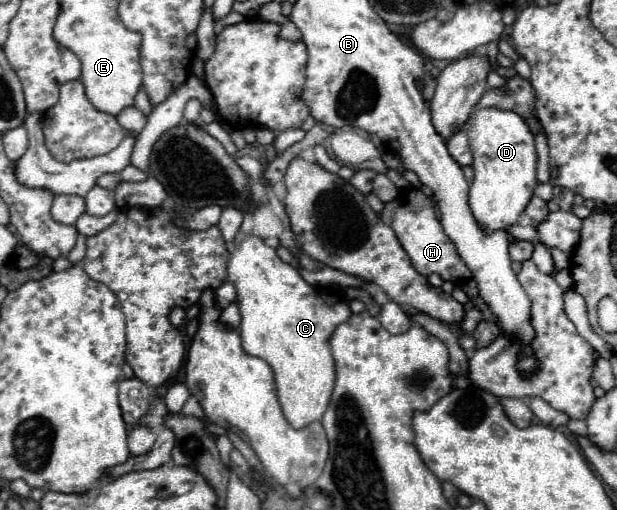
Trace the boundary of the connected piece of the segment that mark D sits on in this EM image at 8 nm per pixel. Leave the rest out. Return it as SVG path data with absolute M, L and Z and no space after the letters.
M475 105L473 115L471 115L471 129L467 131L469 135L469 145L473 151L473 169L475 169L475 177L471 181L471 189L469 189L469 207L479 223L479 227L485 233L493 233L499 229L507 229L511 225L515 225L519 221L521 211L525 211L527 203L533 197L533 189L537 187L537 177L535 177L535 169L537 169L537 153L535 153L535 141L533 135L525 123L523 117L515 115L513 111L501 111L501 109L479 109Z

